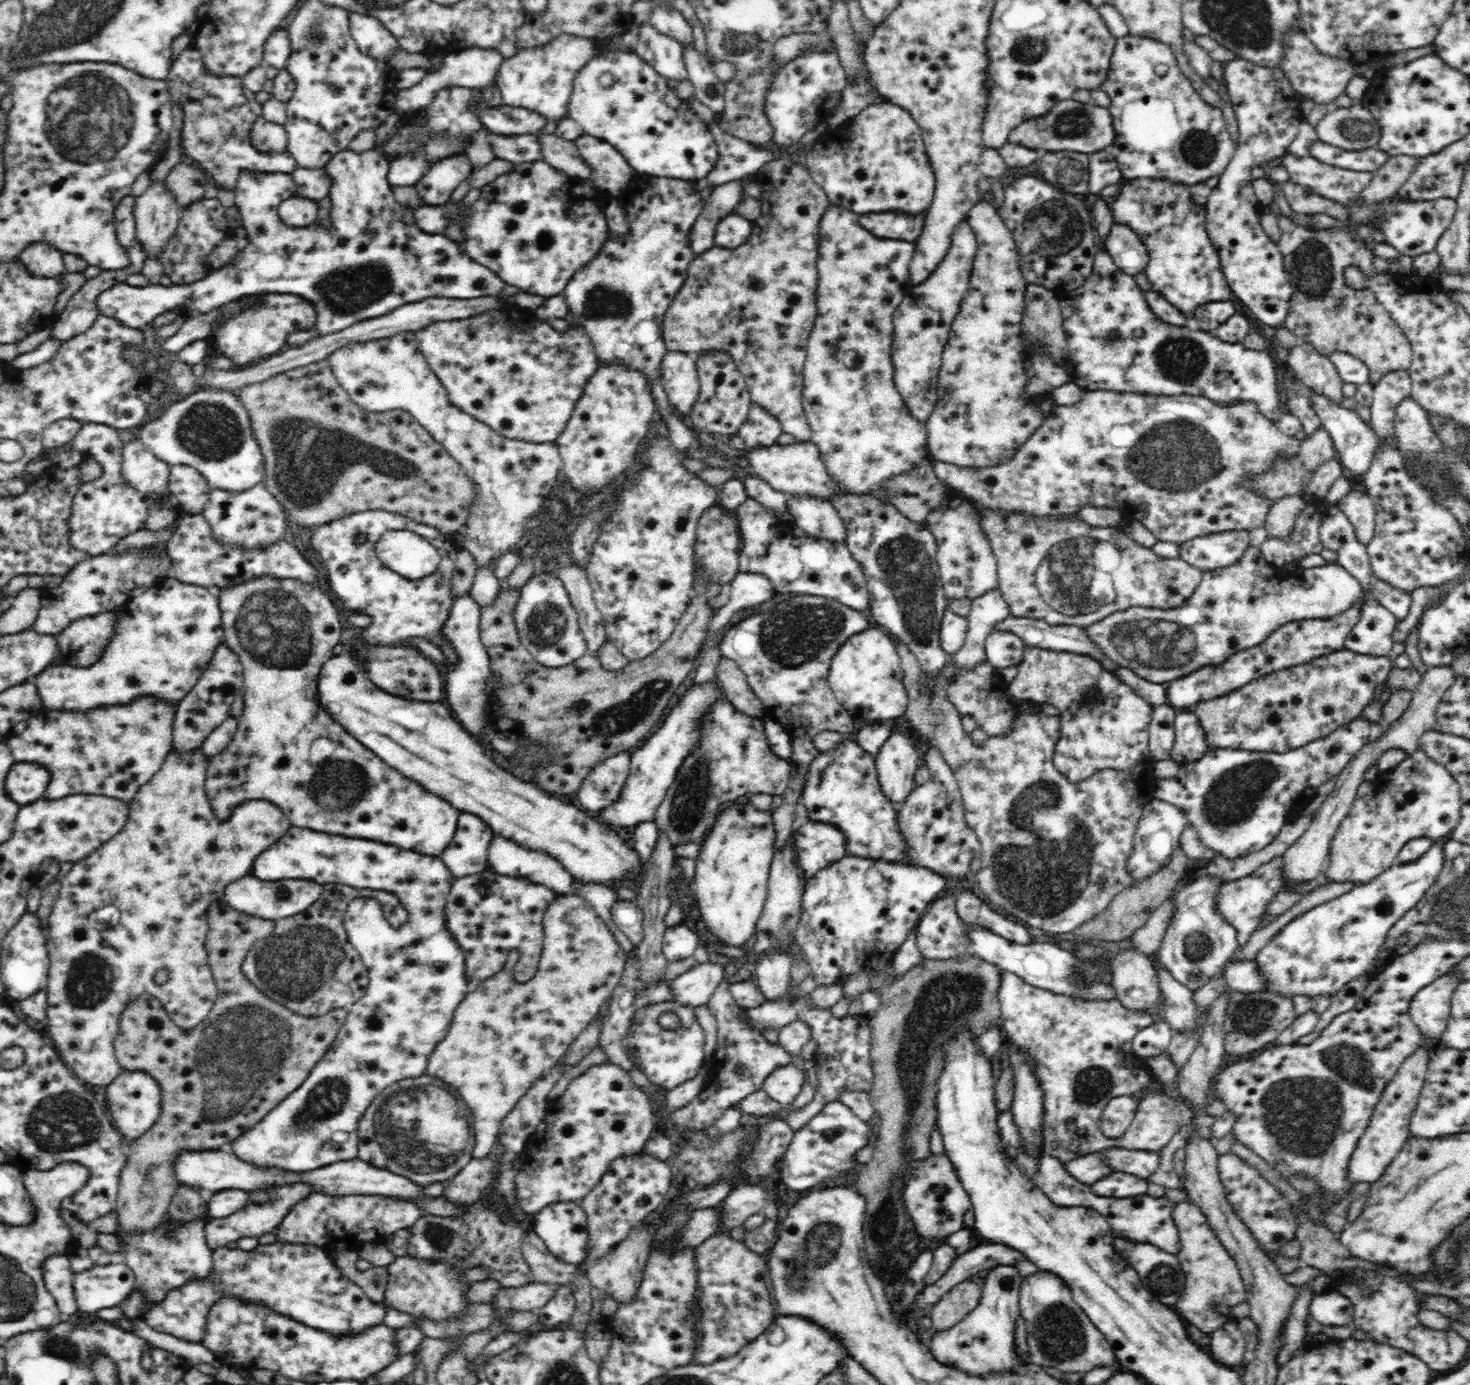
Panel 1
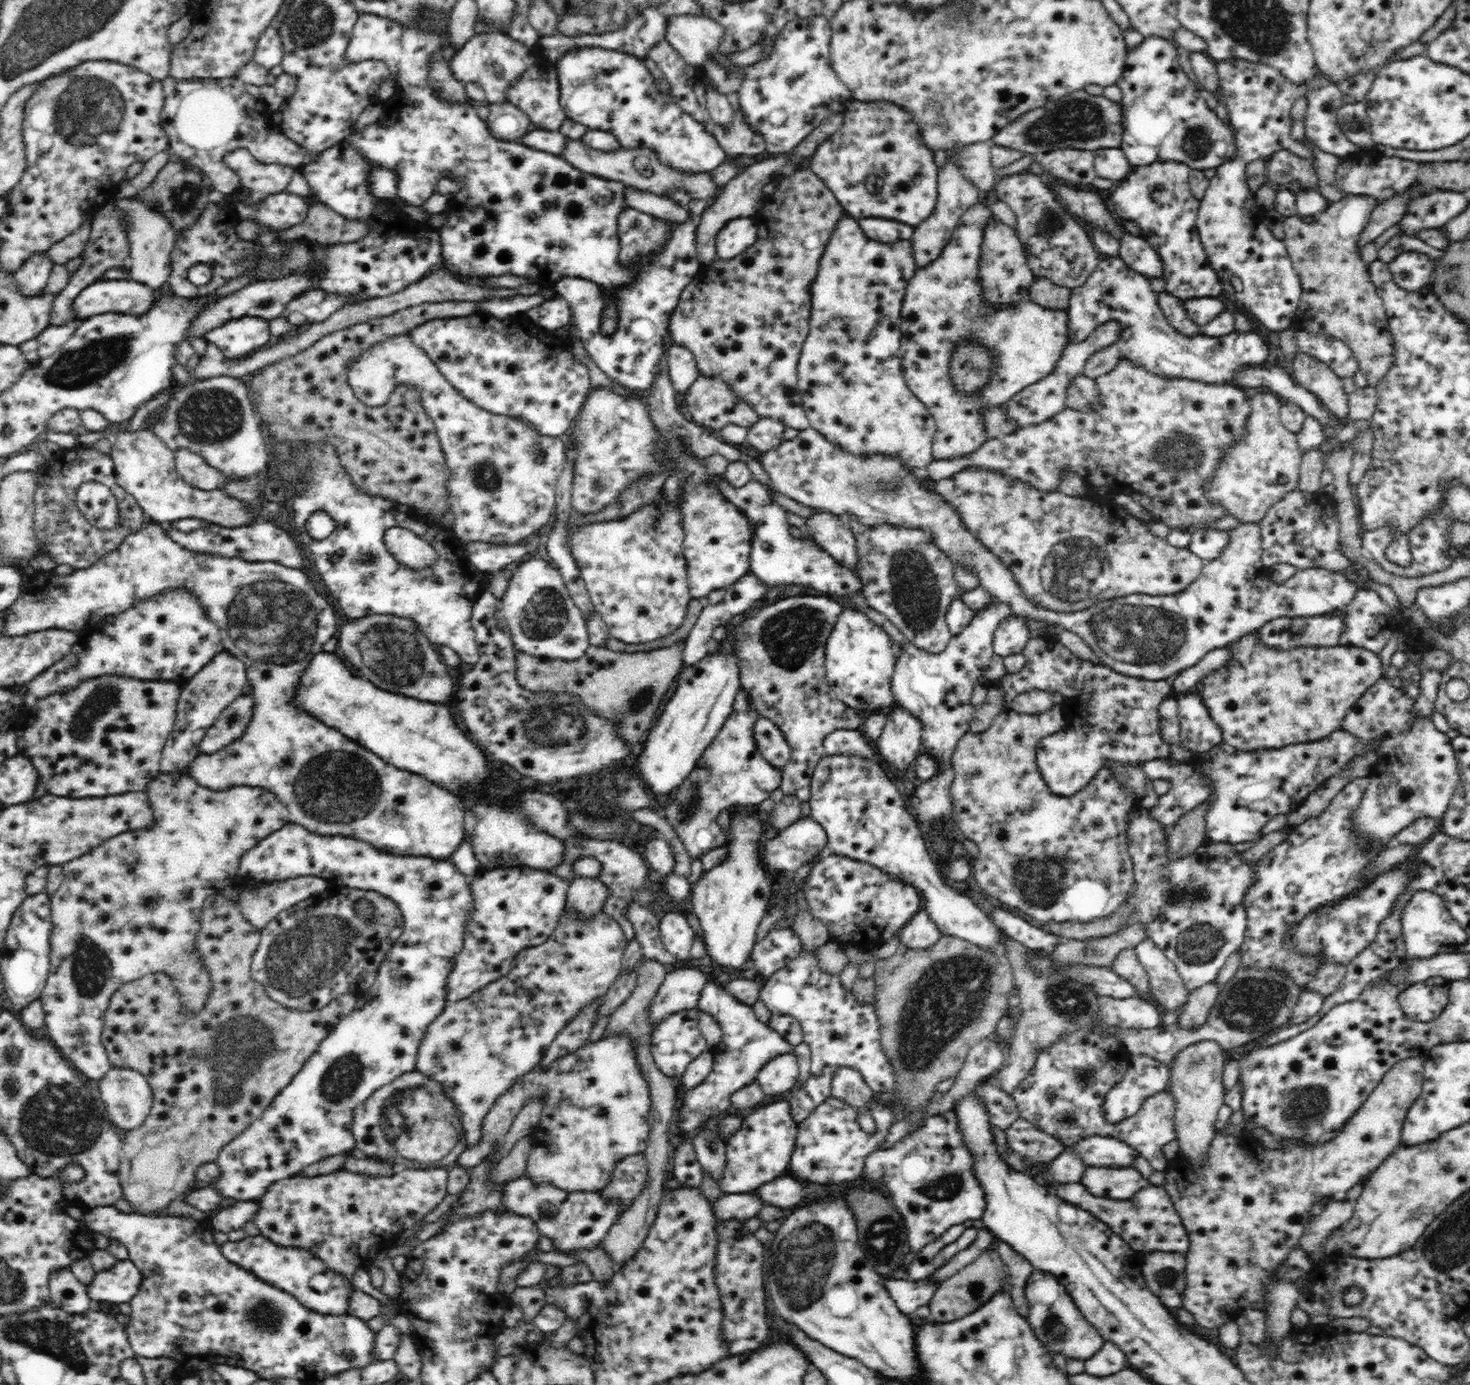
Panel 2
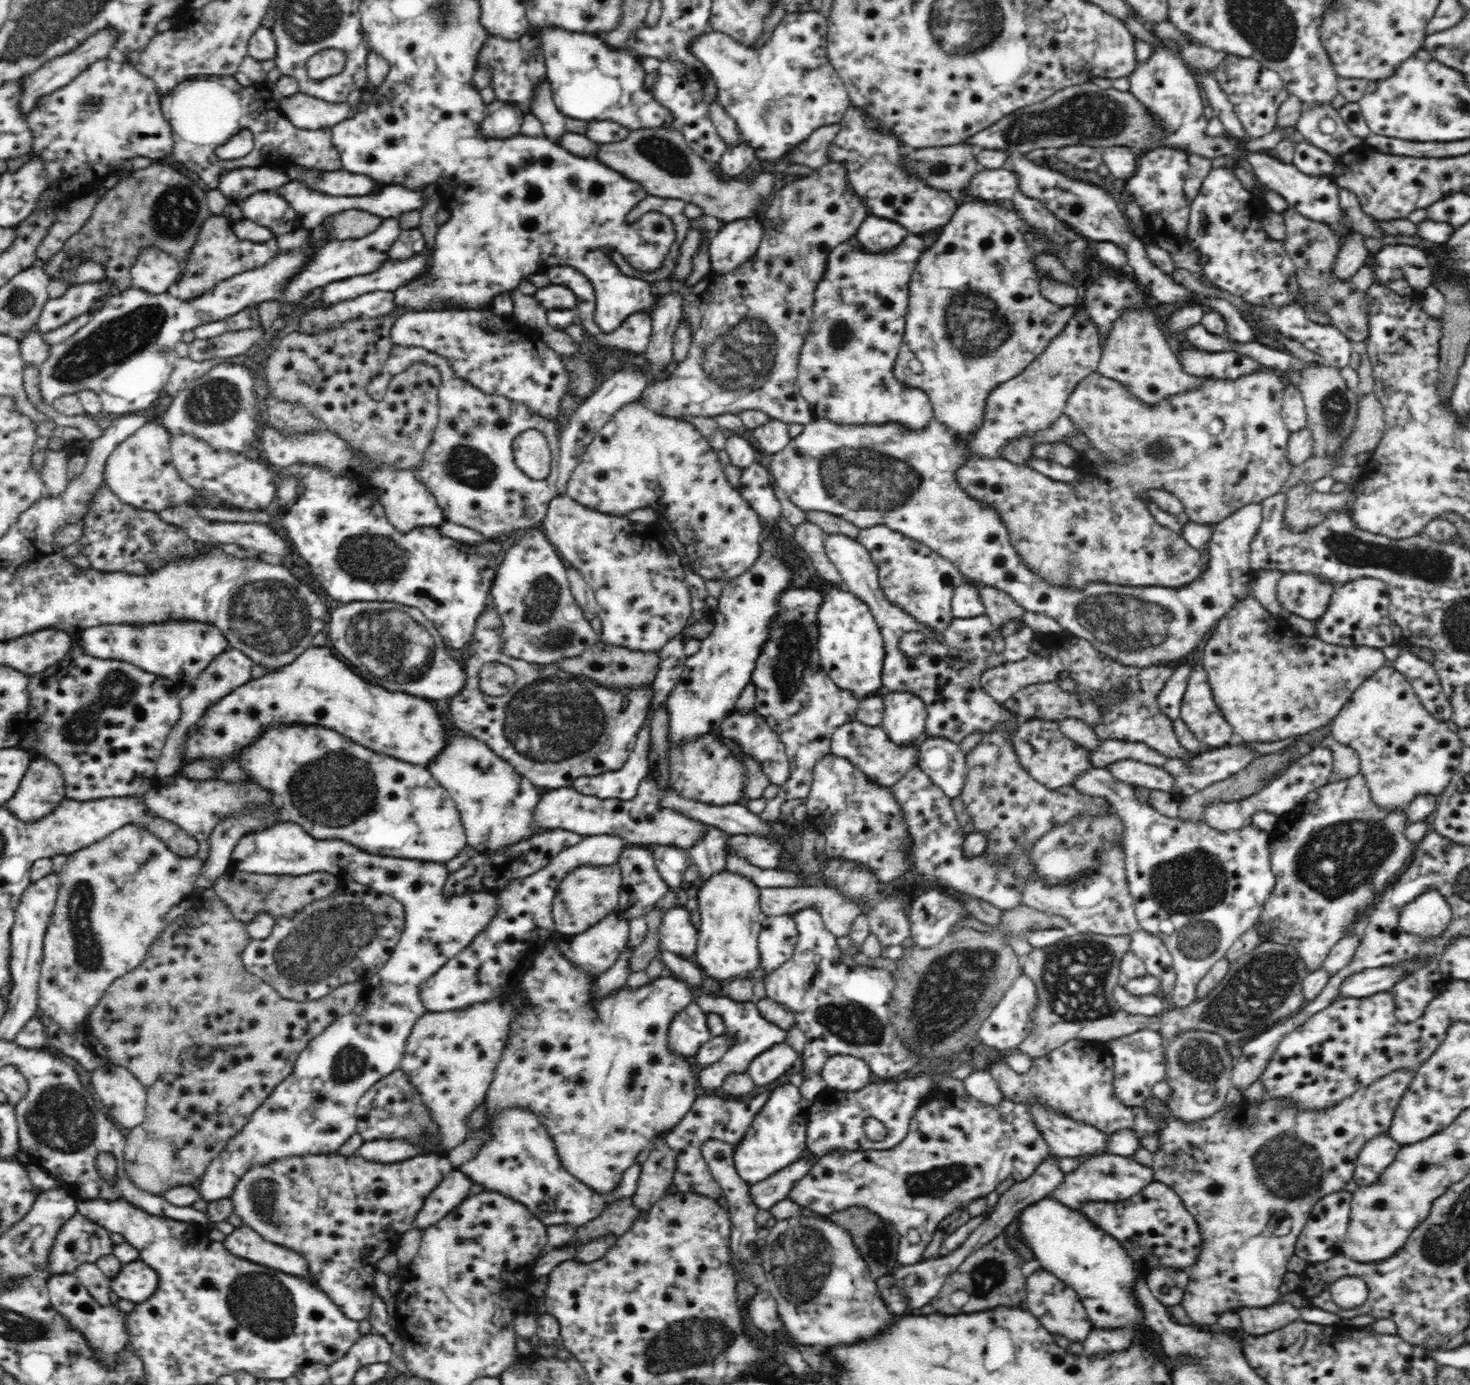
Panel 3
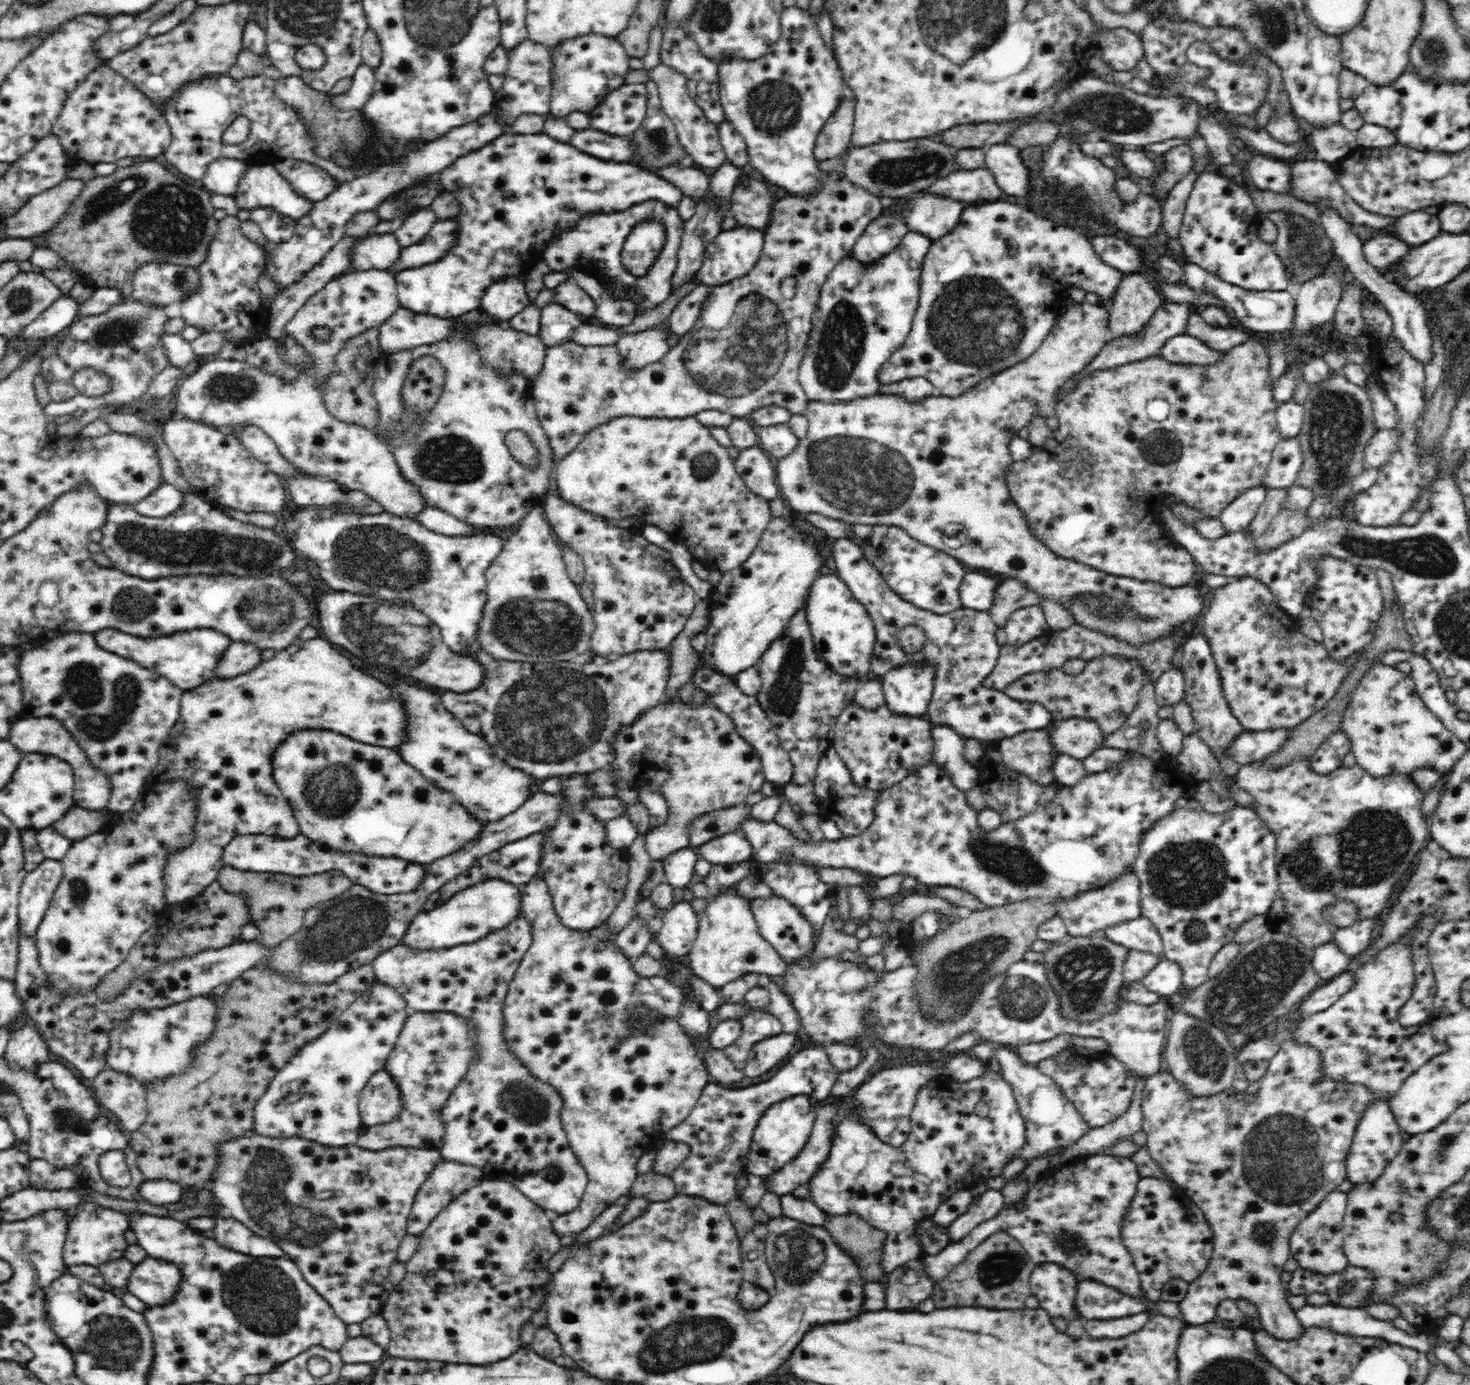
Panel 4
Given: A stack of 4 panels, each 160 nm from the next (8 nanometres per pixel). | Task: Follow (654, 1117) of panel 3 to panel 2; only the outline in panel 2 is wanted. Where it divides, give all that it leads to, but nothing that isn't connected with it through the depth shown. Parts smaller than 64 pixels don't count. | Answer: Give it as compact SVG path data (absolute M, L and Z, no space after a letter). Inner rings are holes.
M673 967L648 1007L652 1024L664 1020L669 1014L696 1008L706 983L708 976L703 971L690 967ZM616 1035L614 1038L606 1038L606 1040L598 1040L594 1044L586 1044L582 1050L576 1049L573 1052L568 1052L566 1055L559 1056L554 1063L540 1062L538 1067L531 1068L511 1089L508 1089L497 1101L494 1106L486 1114L486 1120L484 1120L484 1136L482 1136L482 1142L480 1146L476 1148L468 1148L465 1152L460 1154L458 1158L458 1165L464 1168L471 1169L474 1166L478 1166L493 1153L494 1144L501 1143L504 1134L507 1134L511 1124L515 1120L518 1111L523 1107L522 1102L528 1102L536 1096L542 1096L546 1098L546 1106L544 1106L544 1112L542 1112L542 1118L538 1122L538 1128L536 1128L536 1134L533 1134L533 1151L528 1158L528 1164L526 1170L529 1173L529 1179L533 1180L534 1184L546 1184L551 1186L560 1187L564 1191L594 1191L600 1192L605 1189L611 1180L613 1170L616 1168L617 1163L622 1161L625 1157L631 1155L643 1154L648 1148L649 1135L648 1135L648 1110L650 1110L650 1093L648 1092L648 1083L646 1079L640 1073L640 1067L638 1061L634 1059L634 1053L632 1053L632 1041L626 1037L626 1035Z

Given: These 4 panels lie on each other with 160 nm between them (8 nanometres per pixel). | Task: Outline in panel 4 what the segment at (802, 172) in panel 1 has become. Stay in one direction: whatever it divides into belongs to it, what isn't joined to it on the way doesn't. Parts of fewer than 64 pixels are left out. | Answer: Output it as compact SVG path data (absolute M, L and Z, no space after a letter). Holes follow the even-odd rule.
M851 146L844 149L844 153L838 158L841 160L841 168L838 171L825 173L825 178L822 180L821 188L814 193L813 196L797 197L794 195L786 196L778 200L776 204L771 207L769 212L769 224L764 230L763 249L760 253L758 262L754 268L740 278L734 278L726 284L720 286L710 286L709 298L702 307L698 320L691 331L688 331L674 346L666 353L658 362L649 364L639 371L628 370L628 364L624 362L624 357L620 354L616 345L610 346L582 346L578 343L567 341L558 346L547 347L545 357L543 358L543 369L534 378L532 383L532 396L540 424L546 431L546 435L550 439L550 446L554 450L554 458L563 459L567 454L570 454L577 446L583 442L585 435L592 431L597 426L605 424L610 418L616 417L640 417L640 418L688 418L695 417L699 412L705 410L719 410L723 413L731 414L735 417L748 417L750 412L758 410L759 408L778 405L790 411L790 414L803 415L807 411L809 405L808 397L804 392L803 386L799 381L798 370L802 362L802 357L805 355L806 344L813 326L813 314L818 305L818 300L821 294L822 285L826 282L826 278L833 272L834 266L838 264L849 254L859 237L862 237L864 230L868 224L876 219L880 214L883 214L884 203L876 195L864 190L864 188L854 185L850 179L844 177L844 159L848 156L848 151ZM786 278L794 278L794 287L796 292L793 298L786 299L781 292L781 286Z

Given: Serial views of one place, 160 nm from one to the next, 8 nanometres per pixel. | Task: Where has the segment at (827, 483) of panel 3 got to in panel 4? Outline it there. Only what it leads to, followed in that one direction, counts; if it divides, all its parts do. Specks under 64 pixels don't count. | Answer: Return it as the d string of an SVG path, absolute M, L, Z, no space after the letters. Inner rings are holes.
M1087 301L1074 303L1060 315L1056 325L1050 331L1050 334L1045 336L1045 341L1024 361L1017 365L1011 366L1009 369L1003 370L1001 373L991 375L988 378L982 379L975 387L964 391L961 395L930 395L923 401L908 403L902 397L896 395L877 394L872 398L860 398L860 400L852 400L852 402L835 402L825 403L822 401L809 401L805 417L809 420L808 434L803 440L799 440L798 446L795 446L788 454L779 458L777 461L776 484L778 485L780 496L782 496L788 504L789 510L792 513L817 512L824 516L839 521L844 521L850 524L866 524L870 526L888 525L897 526L904 529L912 538L918 539L926 546L935 547L938 550L945 551L946 554L953 555L962 564L967 564L972 570L981 571L986 574L992 574L1002 579L1016 579L1030 591L1038 593L1042 599L1052 600L1064 607L1075 623L1089 627L1090 630L1105 632L1105 635L1116 636L1122 642L1130 644L1146 644L1148 641L1157 640L1160 636L1180 635L1181 637L1188 636L1191 623L1196 620L1202 610L1204 610L1204 597L1194 584L1179 586L1178 588L1170 588L1169 586L1152 581L1139 581L1138 579L1120 577L1113 574L1106 574L1105 571L1099 571L1095 567L1086 565L1073 559L1065 559L1061 556L1052 553L1046 545L1040 543L1028 529L1028 521L1025 519L1025 514L1018 509L1017 503L1012 499L1012 495L1008 493L1008 487L1004 483L1004 472L1014 462L1009 451L1009 444L1012 443L1012 438L1018 438L1018 432L1028 426L1033 418L1052 418L1056 417L1057 404L1060 402L1060 396L1057 394L1062 387L1066 387L1069 380L1078 373L1081 373L1094 358L1099 355L1102 347L1109 341L1108 330L1109 316L1105 305L1092 305ZM1251 487L1238 495L1220 514L1219 521L1224 527L1224 534L1246 530L1253 521L1260 505L1266 496L1267 489L1262 487Z

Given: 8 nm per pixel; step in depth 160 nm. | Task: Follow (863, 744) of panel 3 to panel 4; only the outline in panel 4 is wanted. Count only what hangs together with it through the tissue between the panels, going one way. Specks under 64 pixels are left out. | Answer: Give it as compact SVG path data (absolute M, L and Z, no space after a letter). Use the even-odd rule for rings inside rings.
M855 703L842 710L838 716L833 730L833 744L835 751L842 757L848 770L852 772L854 783L870 790L883 791L913 774L918 768L930 765L932 760L932 741L933 724L927 717L924 718L901 718L895 716L886 705L882 706L878 712L869 712Z

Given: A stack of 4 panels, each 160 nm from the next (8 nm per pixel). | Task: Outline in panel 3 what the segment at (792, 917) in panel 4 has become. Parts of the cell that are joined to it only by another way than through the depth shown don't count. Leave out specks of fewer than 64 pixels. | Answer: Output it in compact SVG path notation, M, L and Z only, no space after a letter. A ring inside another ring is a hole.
M790 915L762 919L758 939L761 965L765 972L772 972L792 958L798 942L796 922Z

